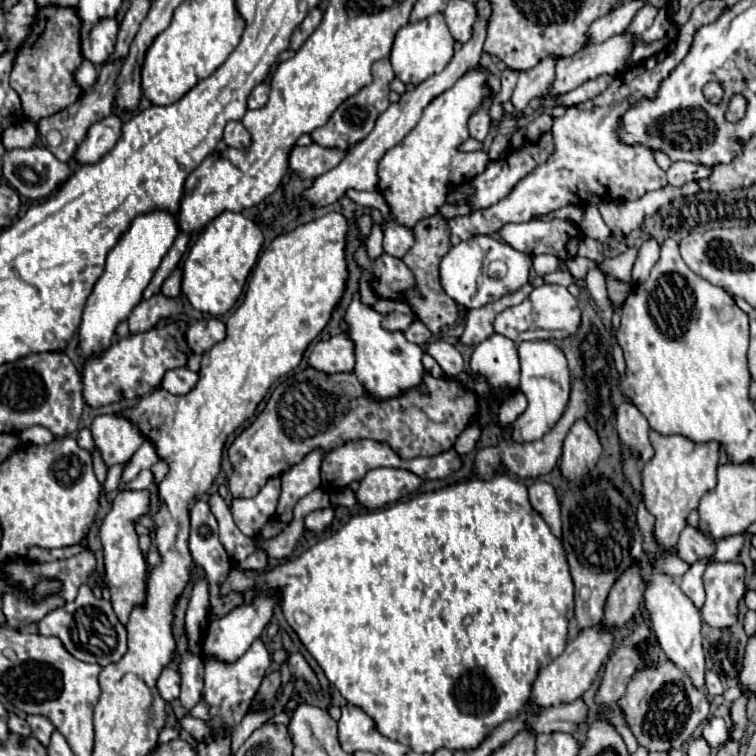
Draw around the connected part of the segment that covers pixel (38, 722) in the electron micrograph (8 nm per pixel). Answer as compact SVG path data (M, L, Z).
M29 714L25 720L27 720L27 724L31 726L33 736L35 736L43 746L47 746L47 744L49 744L49 738L51 738L51 732L55 730L53 724L49 722L49 718L37 716L37 714Z

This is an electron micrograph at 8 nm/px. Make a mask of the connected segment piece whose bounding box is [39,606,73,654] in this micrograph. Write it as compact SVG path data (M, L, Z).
M63 606L51 610L41 622L39 622L39 634L43 636L55 636L63 642L63 646L73 654L73 634L71 634L73 614L67 612Z

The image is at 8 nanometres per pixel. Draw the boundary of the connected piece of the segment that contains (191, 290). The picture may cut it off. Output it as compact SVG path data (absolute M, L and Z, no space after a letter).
M221 212L215 216L201 234L197 234L183 262L181 290L195 310L211 316L229 312L243 292L247 276L257 262L263 246L261 228L241 212Z

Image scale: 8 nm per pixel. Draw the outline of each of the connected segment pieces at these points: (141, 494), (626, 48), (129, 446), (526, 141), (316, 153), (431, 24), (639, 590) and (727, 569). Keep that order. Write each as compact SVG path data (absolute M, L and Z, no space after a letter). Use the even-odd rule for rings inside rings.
M121 490L111 506L111 512L105 516L99 536L105 552L105 576L111 592L113 610L121 624L127 624L129 614L135 606L145 606L145 576L147 564L139 548L139 536L135 532L135 520L149 514L151 510L151 492L149 490Z
M621 32L621 34L615 34L615 36L607 38L601 44L589 44L589 46L585 46L583 50L579 50L577 54L573 54L569 58L559 58L557 60L557 78L555 78L555 84L553 84L549 94L553 94L553 96L567 94L573 88L577 88L579 84L583 84L583 82L587 82L591 78L597 78L601 74L611 74L611 76L621 74L627 58L633 52L633 48L635 48L633 36L629 36L627 32Z
M121 414L97 416L91 424L91 432L107 466L127 462L145 440L139 428Z
M541 114L537 116L535 120L531 120L529 124L525 124L523 128L519 128L515 132L515 136L511 138L511 148L509 148L509 154L501 160L493 160L487 164L485 172L481 172L479 176L473 178L473 186L475 186L475 192L473 196L467 200L467 204L463 206L451 206L451 204L443 204L443 208L439 210L447 220L449 218L455 218L455 216L463 216L463 214L469 214L473 210L483 210L483 208L489 208L493 204L497 204L499 200L503 200L515 186L521 178L525 178L529 172L533 172L537 166L545 164L547 158L553 154L555 146L553 146L553 136L551 136L551 124L553 124L553 118L549 114Z
M319 144L293 146L289 158L289 170L293 170L303 180L313 180L325 174L327 170L335 168L341 162L341 156L345 156L345 152L321 148Z
M441 14L429 16L417 24L407 24L397 32L391 48L391 56L389 56L395 78L399 78L403 84L409 84L409 82L421 84L423 80L441 72L449 64L453 56L453 46L455 46L455 40L453 36L449 36L449 28L445 28L445 20Z
M631 564L611 586L607 604L605 604L605 620L609 624L627 624L633 620L635 612L643 606L643 578L641 568Z
M711 562L703 582L707 600L701 608L703 620L713 628L737 622L737 604L745 594L745 566L741 562Z

